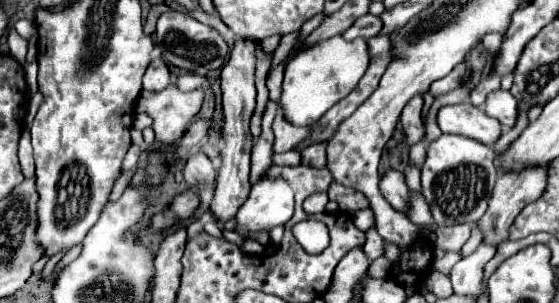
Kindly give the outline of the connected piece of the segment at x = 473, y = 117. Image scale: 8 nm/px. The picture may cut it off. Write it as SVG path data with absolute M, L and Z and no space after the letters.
M461 102L455 106L441 108L437 122L445 134L469 136L489 146L493 146L503 132L501 124L495 118L489 118L481 108L473 106L471 102Z

